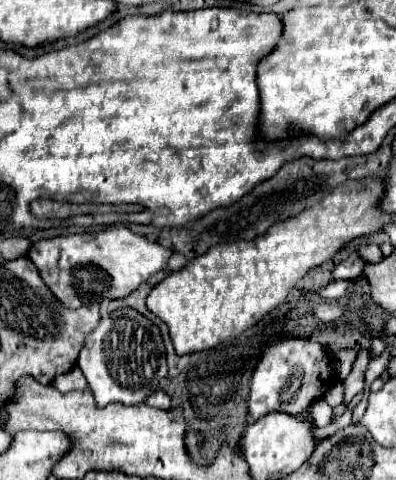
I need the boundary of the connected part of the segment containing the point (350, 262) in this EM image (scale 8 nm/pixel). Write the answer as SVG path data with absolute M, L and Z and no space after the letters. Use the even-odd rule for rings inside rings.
M350 255L335 267L330 283L336 280L351 280L359 277L363 272L364 265L365 262L357 255Z

